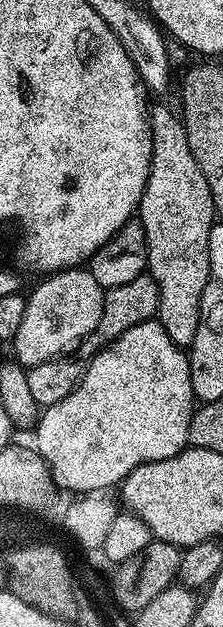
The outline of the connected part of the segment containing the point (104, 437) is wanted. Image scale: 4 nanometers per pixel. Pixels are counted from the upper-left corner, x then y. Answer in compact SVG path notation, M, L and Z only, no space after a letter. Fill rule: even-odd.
M156 319L136 323L136 327L128 327L128 331L124 331L124 335L120 335L110 344L102 346L87 361L90 362L85 362L82 378L78 380L77 387L64 399L60 399L60 403L45 406L41 410L38 424L32 430L32 436L34 436L32 445L49 465L53 482L58 487L71 489L74 495L83 495L97 488L121 486L129 473L136 467L140 467L144 463L168 459L172 455L182 452L183 449L187 448L190 440L190 420L196 408L196 398L192 391L192 379L190 378L190 358L187 350L176 344L168 335L168 331L164 331L164 327Z

